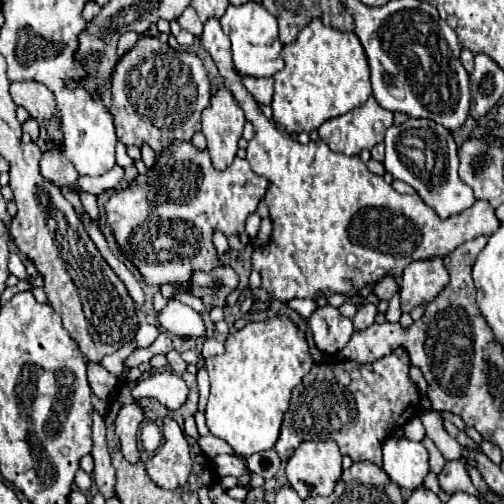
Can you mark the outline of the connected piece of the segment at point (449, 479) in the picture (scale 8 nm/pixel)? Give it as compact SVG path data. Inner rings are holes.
M447 461L441 475L439 475L439 485L445 493L453 495L457 491L465 491L471 495L479 495L479 491L473 487L469 473L461 461Z

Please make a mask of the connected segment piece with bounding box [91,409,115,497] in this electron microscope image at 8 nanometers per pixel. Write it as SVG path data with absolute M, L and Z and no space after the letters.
M93 409L93 451L95 469L93 479L103 497L111 497L115 493L115 469L111 465L111 457L105 445L105 423L103 417Z

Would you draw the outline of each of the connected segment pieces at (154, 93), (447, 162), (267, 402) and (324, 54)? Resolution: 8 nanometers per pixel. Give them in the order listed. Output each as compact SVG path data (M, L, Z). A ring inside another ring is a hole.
M139 37L137 45L121 57L115 67L111 83L111 113L115 117L115 129L121 143L129 145L149 145L155 153L165 151L173 141L191 141L195 131L201 131L201 111L209 107L211 83L201 59L195 53L175 51L157 37Z
M407 119L403 125L393 125L387 129L385 147L387 147L383 161L385 169L393 175L393 179L411 185L441 219L453 217L475 203L473 191L457 175L459 169L457 145L453 141L451 131L445 129L443 125L437 125L435 121L429 119ZM419 151L423 151L425 155L421 171L419 171Z
M287 315L251 321L243 329L229 333L225 353L205 359L211 383L205 419L211 435L227 441L245 459L271 449L279 437L283 415L289 409L291 389L301 383L313 365L305 331Z
M319 19L307 25L293 45L281 51L285 67L275 75L271 123L287 133L311 133L327 119L361 107L371 97L369 63L355 33L325 27Z

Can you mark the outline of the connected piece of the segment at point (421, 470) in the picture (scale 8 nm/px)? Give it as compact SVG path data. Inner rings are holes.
M387 439L383 443L383 471L399 487L417 489L429 473L427 449L417 441Z

